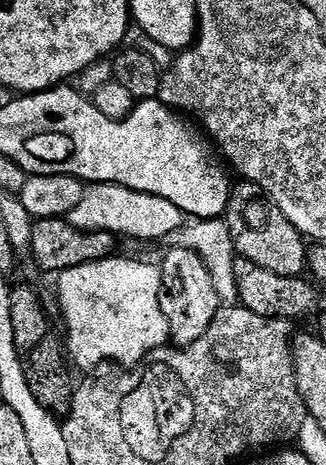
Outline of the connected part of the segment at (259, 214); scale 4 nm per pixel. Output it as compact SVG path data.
M251 182L239 183L232 184L226 213L237 257L254 262L254 266L262 266L262 270L271 270L273 274L282 274L286 278L304 276L309 267L310 251L305 237L300 235L299 230L288 221L286 214L278 210L278 206L258 185Z

